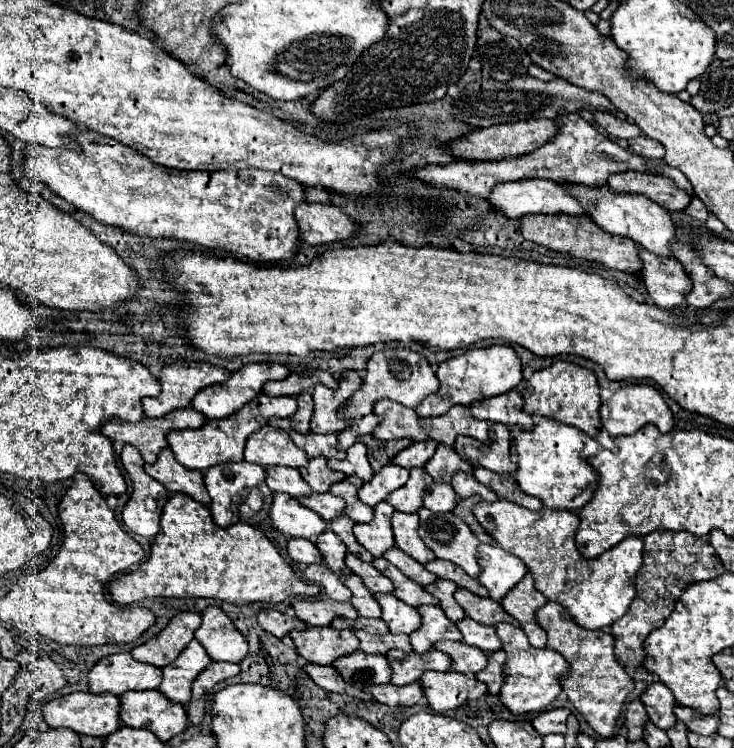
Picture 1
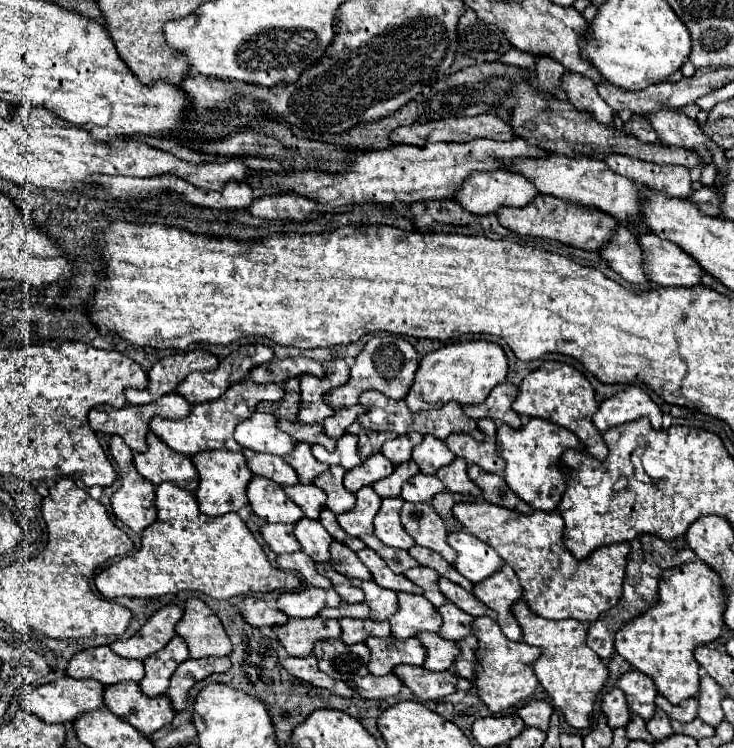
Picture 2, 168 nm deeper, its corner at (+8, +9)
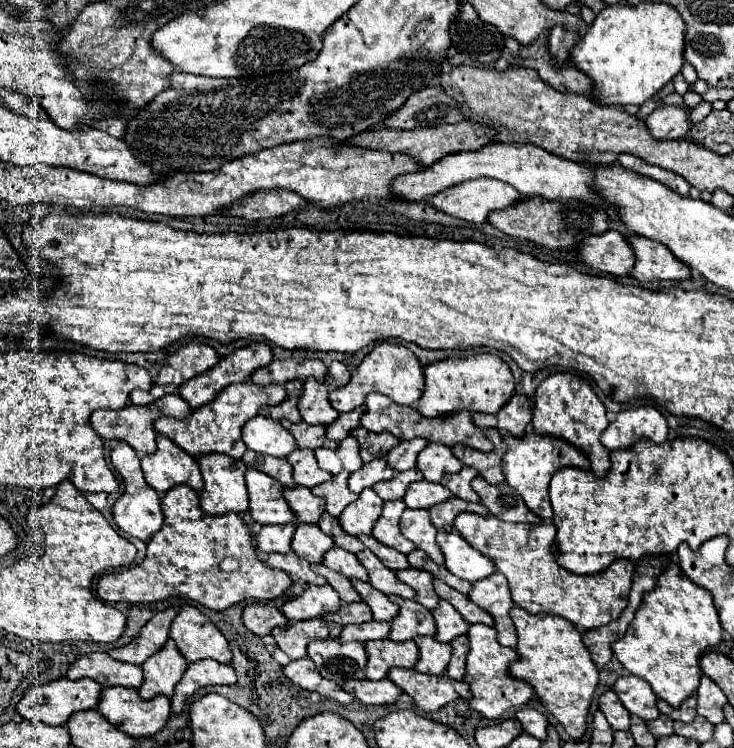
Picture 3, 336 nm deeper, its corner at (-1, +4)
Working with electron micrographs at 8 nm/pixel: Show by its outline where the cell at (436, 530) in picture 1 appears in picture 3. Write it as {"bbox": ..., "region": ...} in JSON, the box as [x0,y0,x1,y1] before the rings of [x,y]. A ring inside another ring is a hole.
{"bbox":[401,509,445,565],"region":[[[405,509],[401,515],[401,533],[411,539],[419,549],[423,549],[435,563],[445,565],[441,547],[437,543],[437,529],[431,523],[427,509]]]}

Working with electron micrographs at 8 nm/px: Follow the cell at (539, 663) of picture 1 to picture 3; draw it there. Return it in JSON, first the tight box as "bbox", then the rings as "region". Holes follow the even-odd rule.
{"bbox":[463,625,533,719],"region":[[[471,625],[467,635],[469,635],[471,651],[467,655],[467,669],[465,669],[463,681],[469,683],[471,693],[473,693],[469,707],[479,711],[483,717],[499,719],[511,707],[521,707],[521,705],[529,703],[529,699],[533,697],[533,687],[527,681],[521,681],[521,679],[515,679],[509,675],[511,663],[519,659],[517,651],[503,647],[497,641],[497,631],[487,625]]]}

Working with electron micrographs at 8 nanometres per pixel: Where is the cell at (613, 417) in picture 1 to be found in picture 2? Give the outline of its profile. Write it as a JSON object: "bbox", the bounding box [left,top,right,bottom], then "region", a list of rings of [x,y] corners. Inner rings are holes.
{"bbox":[594,386,662,432],"region":[[[626,386],[616,396],[604,400],[594,414],[594,426],[604,432],[608,428],[626,424],[630,420],[648,418],[654,430],[660,430],[662,424],[662,410],[652,402],[648,392],[640,386]]]}

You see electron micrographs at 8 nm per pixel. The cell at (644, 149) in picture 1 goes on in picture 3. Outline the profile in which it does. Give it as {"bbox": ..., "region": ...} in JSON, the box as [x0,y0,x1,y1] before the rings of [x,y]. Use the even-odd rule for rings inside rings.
{"bbox":[645,105,689,141],"region":[[[665,105],[665,107],[657,107],[647,119],[645,125],[649,129],[651,135],[655,135],[655,139],[667,141],[667,139],[683,139],[689,131],[689,123],[687,123],[687,111],[673,107],[673,105]]]}

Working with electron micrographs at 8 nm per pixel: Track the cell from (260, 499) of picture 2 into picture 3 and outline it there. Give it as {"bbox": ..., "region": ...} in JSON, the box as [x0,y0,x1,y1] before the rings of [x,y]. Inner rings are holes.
{"bbox":[245,467,297,523],"region":[[[249,467],[245,473],[245,481],[251,501],[249,511],[257,523],[297,523],[295,513],[283,499],[283,485],[277,479]]]}

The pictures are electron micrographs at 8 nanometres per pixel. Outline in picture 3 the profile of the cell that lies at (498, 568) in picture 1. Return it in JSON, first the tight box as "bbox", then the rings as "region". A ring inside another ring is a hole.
{"bbox":[437,531,495,583],"region":[[[439,531],[437,543],[441,545],[445,555],[445,567],[459,579],[475,583],[495,573],[493,559],[489,559],[487,555],[477,551],[473,545],[469,545],[457,531],[453,533]]]}

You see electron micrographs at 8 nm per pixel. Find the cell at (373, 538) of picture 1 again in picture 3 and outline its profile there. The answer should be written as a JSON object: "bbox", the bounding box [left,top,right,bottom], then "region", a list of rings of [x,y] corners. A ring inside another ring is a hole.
{"bbox":[339,489,383,535],"region":[[[367,489],[339,515],[339,523],[349,535],[371,535],[381,511],[383,499],[373,489]]]}

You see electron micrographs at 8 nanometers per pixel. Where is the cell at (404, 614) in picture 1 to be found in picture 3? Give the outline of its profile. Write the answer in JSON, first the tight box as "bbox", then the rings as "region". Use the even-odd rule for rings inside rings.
{"bbox":[351,579,399,623],"region":[[[351,579],[351,583],[357,589],[357,593],[361,595],[361,599],[371,607],[375,621],[387,621],[389,623],[399,613],[399,605],[395,605],[393,601],[389,601],[389,597],[385,593],[375,591],[375,587],[371,587],[365,581]]]}

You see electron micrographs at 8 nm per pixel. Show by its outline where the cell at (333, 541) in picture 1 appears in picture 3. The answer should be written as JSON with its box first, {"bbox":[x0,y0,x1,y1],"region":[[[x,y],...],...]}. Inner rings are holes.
{"bbox":[293,523,333,563],"region":[[[299,523],[297,531],[293,535],[293,551],[297,555],[301,555],[303,559],[307,559],[309,563],[321,563],[323,555],[333,547],[333,539],[329,535],[325,535],[319,525],[311,525],[311,523]]]}

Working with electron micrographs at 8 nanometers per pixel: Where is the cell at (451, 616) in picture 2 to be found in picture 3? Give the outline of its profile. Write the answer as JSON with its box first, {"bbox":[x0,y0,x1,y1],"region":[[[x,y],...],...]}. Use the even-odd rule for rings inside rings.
{"bbox":[433,601,471,643],"region":[[[441,601],[439,609],[433,611],[433,617],[435,617],[435,623],[437,623],[435,639],[441,641],[441,643],[451,643],[455,637],[465,635],[471,627],[465,619],[461,619],[459,611],[455,611],[451,607],[451,603],[447,603],[447,601]]]}

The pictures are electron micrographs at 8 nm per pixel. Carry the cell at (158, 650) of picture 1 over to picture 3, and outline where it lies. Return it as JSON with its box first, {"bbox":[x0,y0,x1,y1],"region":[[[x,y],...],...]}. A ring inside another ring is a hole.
{"bbox":[109,607,177,665],"region":[[[173,607],[159,611],[139,633],[137,639],[133,639],[131,643],[109,651],[109,655],[117,661],[125,661],[131,665],[143,665],[153,653],[161,651],[161,647],[165,645],[165,641],[169,639],[169,631],[171,631],[171,623],[175,619],[177,611]]]}

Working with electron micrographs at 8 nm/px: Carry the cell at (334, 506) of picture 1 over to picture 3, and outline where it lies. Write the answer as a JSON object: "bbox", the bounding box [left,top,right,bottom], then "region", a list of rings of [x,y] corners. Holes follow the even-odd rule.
{"bbox":[283,487,325,523],"region":[[[283,487],[283,497],[301,523],[317,523],[325,511],[325,501],[315,497],[307,487]]]}

